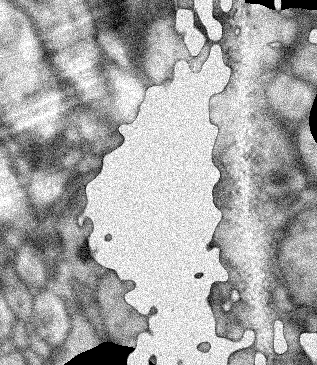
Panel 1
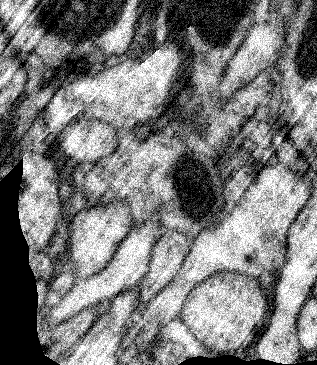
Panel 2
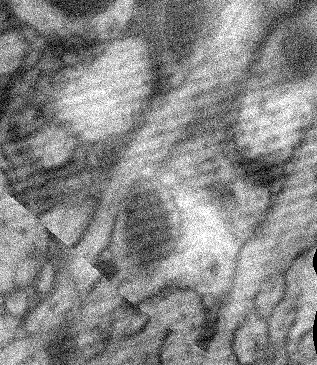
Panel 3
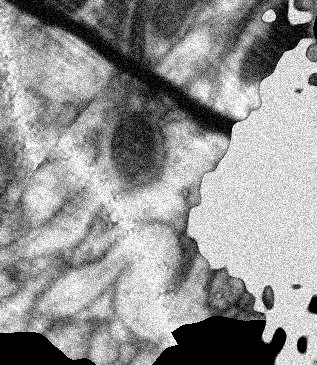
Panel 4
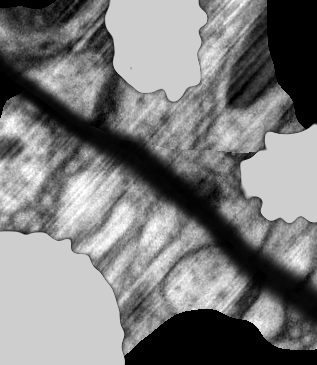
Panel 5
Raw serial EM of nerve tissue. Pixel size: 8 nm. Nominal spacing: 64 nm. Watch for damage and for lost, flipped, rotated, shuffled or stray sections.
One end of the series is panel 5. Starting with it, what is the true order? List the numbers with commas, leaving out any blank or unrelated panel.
5, 2, 4, 3, 1

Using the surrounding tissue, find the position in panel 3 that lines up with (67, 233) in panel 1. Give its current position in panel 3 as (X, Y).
(234, 251)

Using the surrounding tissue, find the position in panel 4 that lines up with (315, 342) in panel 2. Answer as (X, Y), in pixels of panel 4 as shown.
(225, 310)

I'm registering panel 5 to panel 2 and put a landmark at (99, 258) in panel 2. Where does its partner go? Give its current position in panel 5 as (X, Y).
(93, 215)

